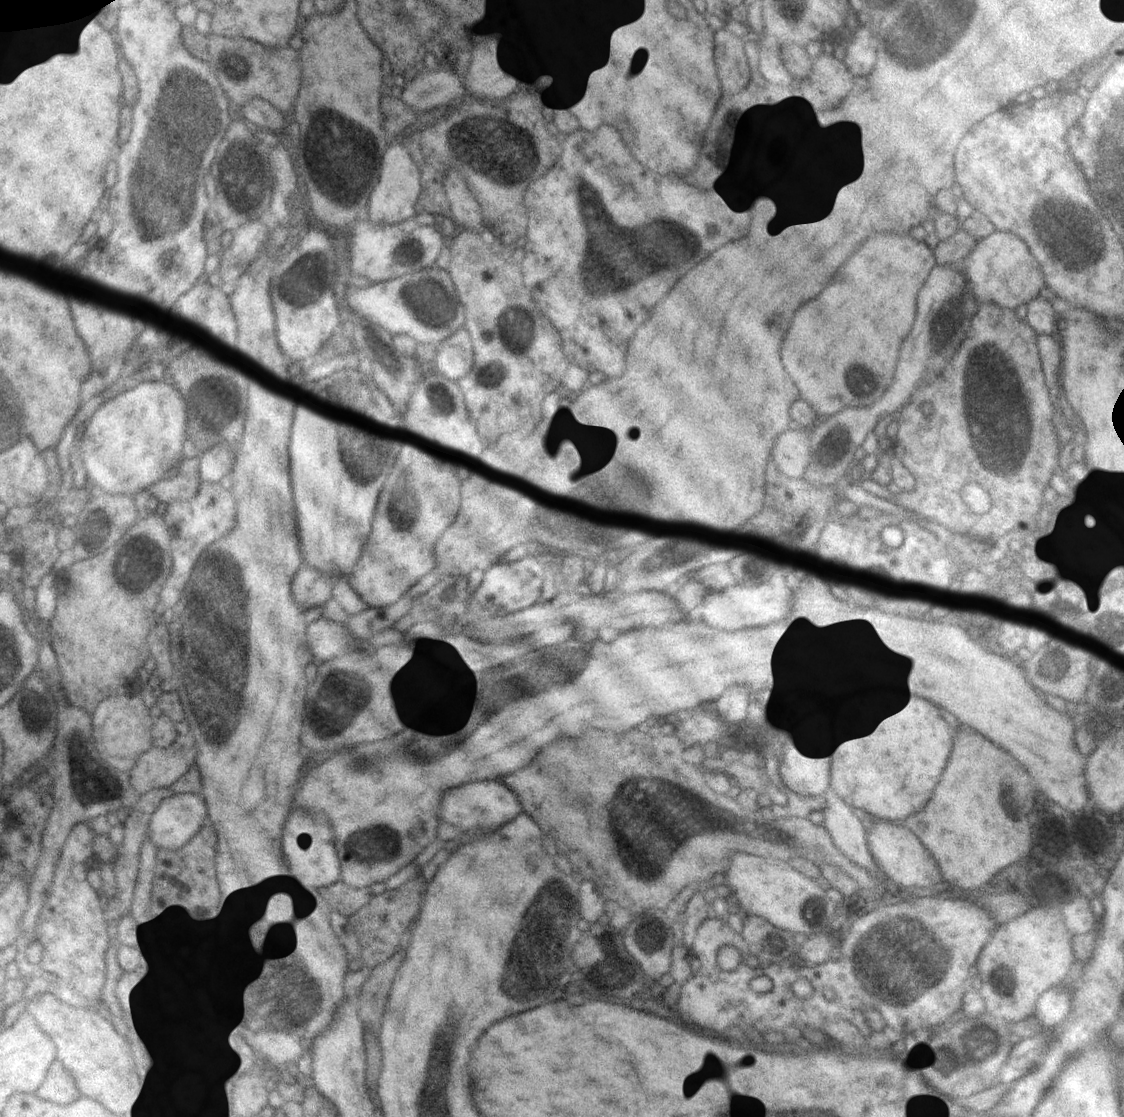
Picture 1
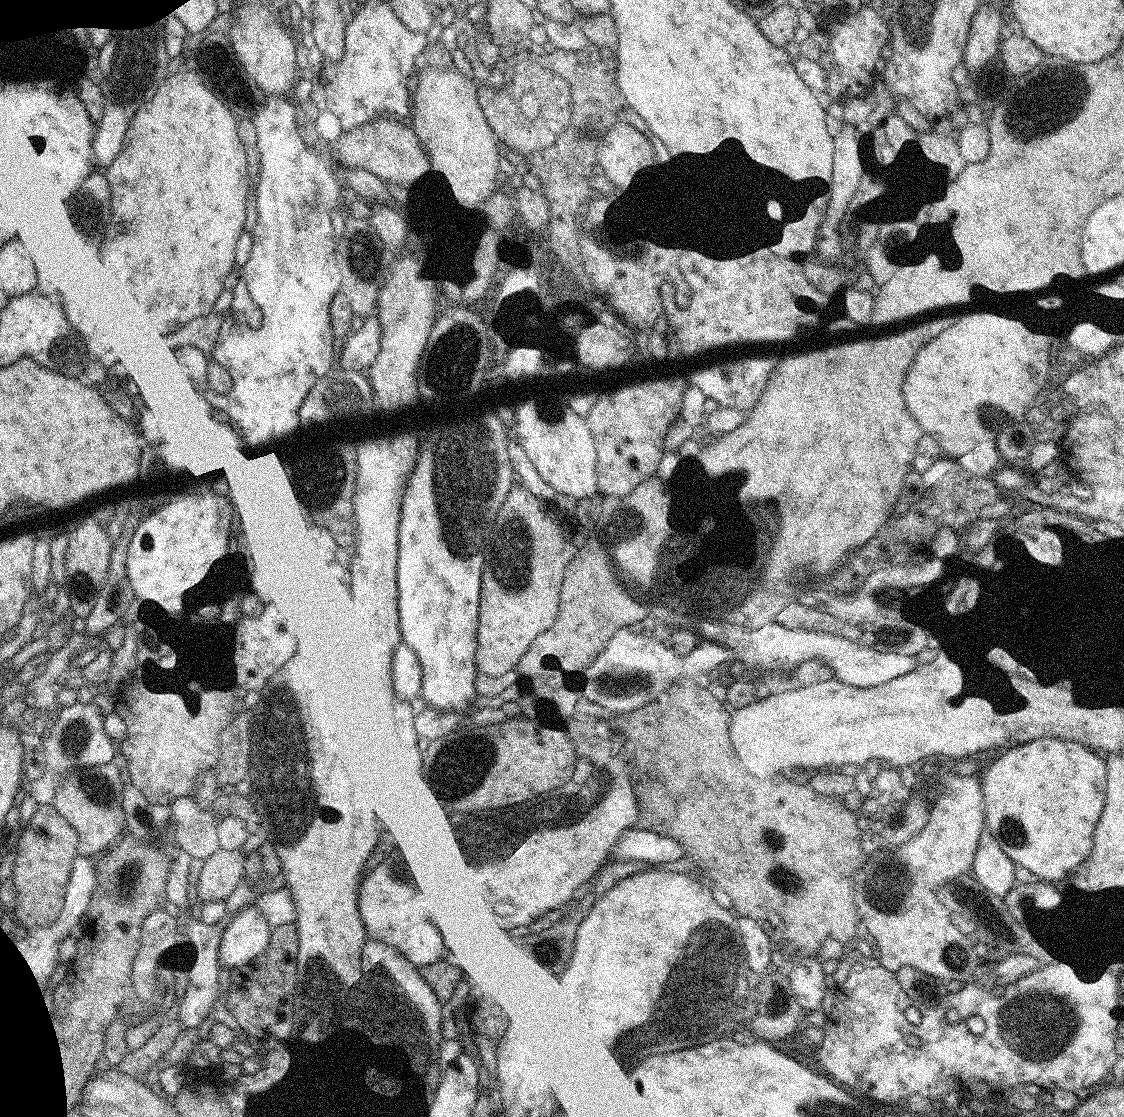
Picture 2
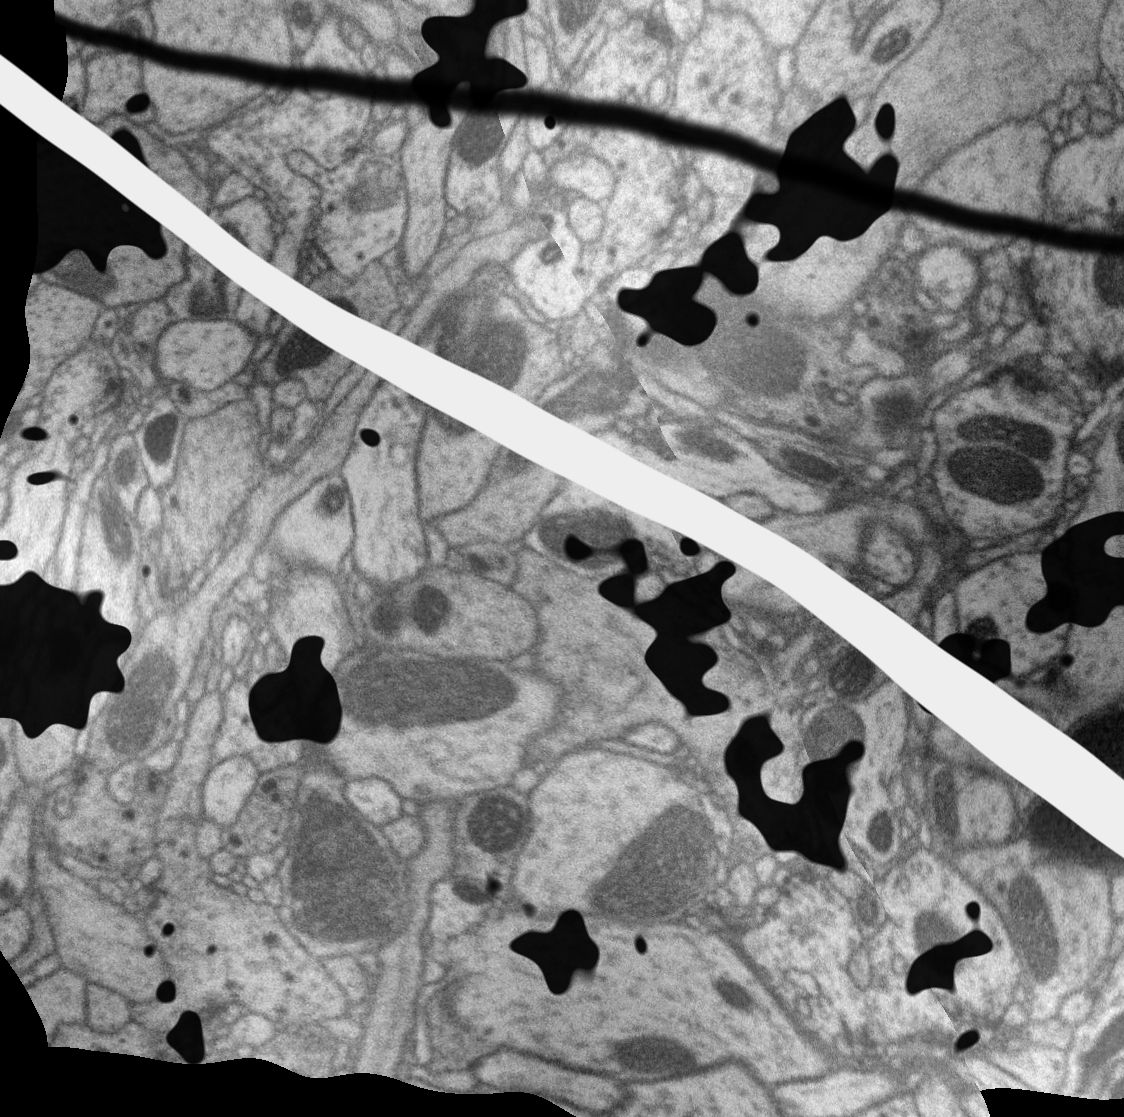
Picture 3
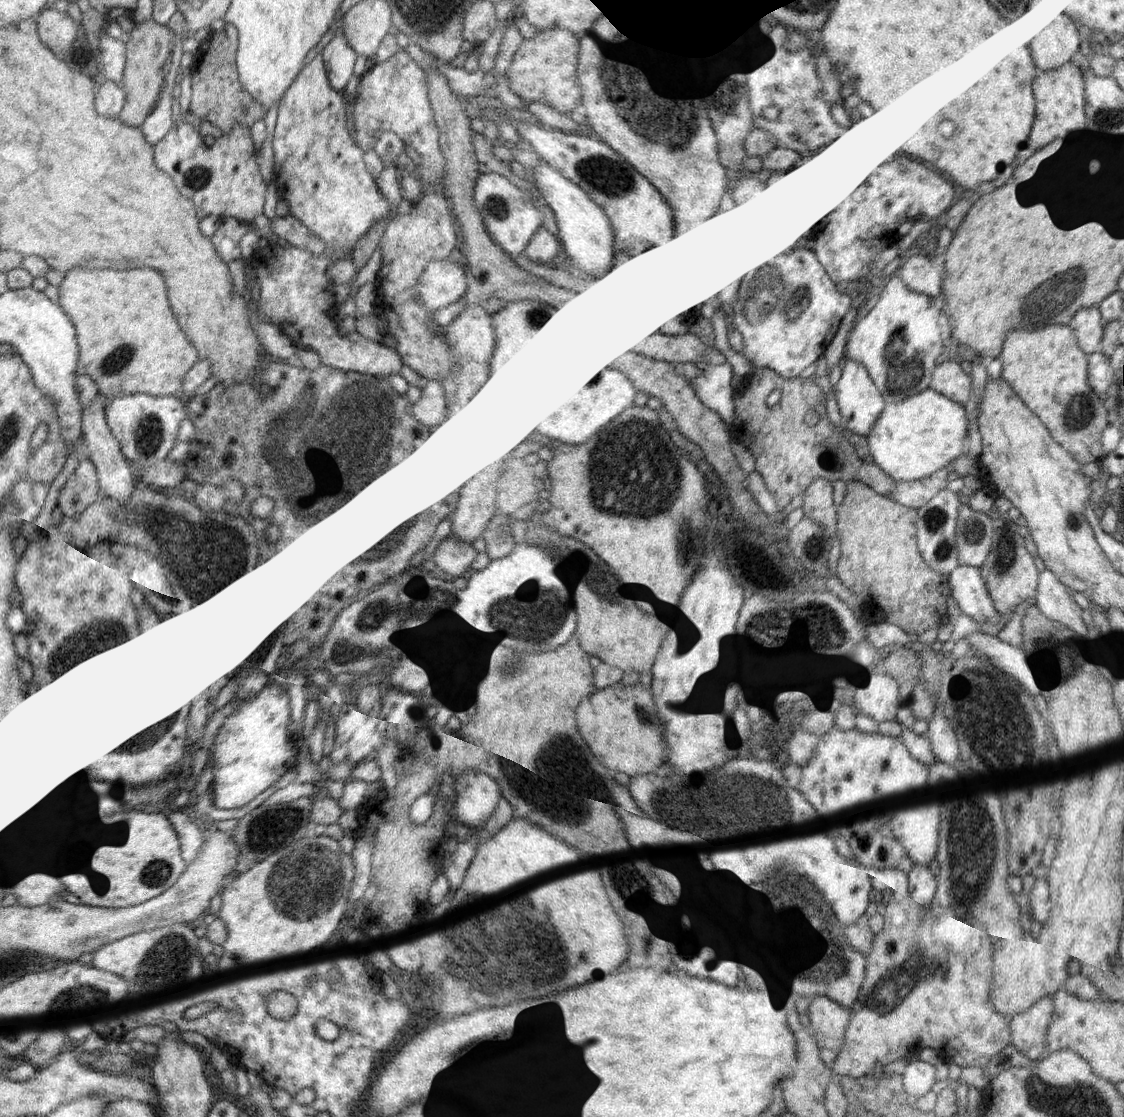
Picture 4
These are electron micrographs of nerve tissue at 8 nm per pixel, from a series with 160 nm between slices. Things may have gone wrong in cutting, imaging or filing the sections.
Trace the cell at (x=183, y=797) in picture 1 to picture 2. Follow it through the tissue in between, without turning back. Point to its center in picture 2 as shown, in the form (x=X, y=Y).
(x=248, y=936)

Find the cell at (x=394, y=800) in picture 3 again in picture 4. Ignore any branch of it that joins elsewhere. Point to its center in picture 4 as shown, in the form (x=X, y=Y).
(x=746, y=856)

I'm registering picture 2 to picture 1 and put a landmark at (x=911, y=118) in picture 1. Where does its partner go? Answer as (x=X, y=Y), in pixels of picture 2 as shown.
(x=1028, y=202)

